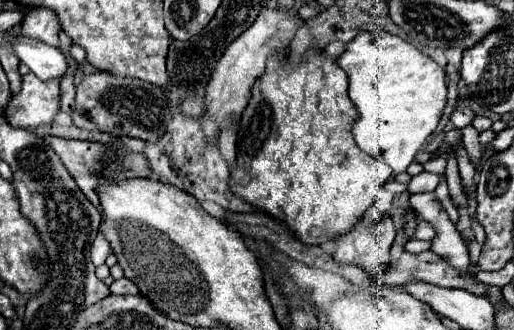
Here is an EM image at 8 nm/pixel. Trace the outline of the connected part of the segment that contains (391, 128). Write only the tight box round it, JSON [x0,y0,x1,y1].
[337,31,447,173]

